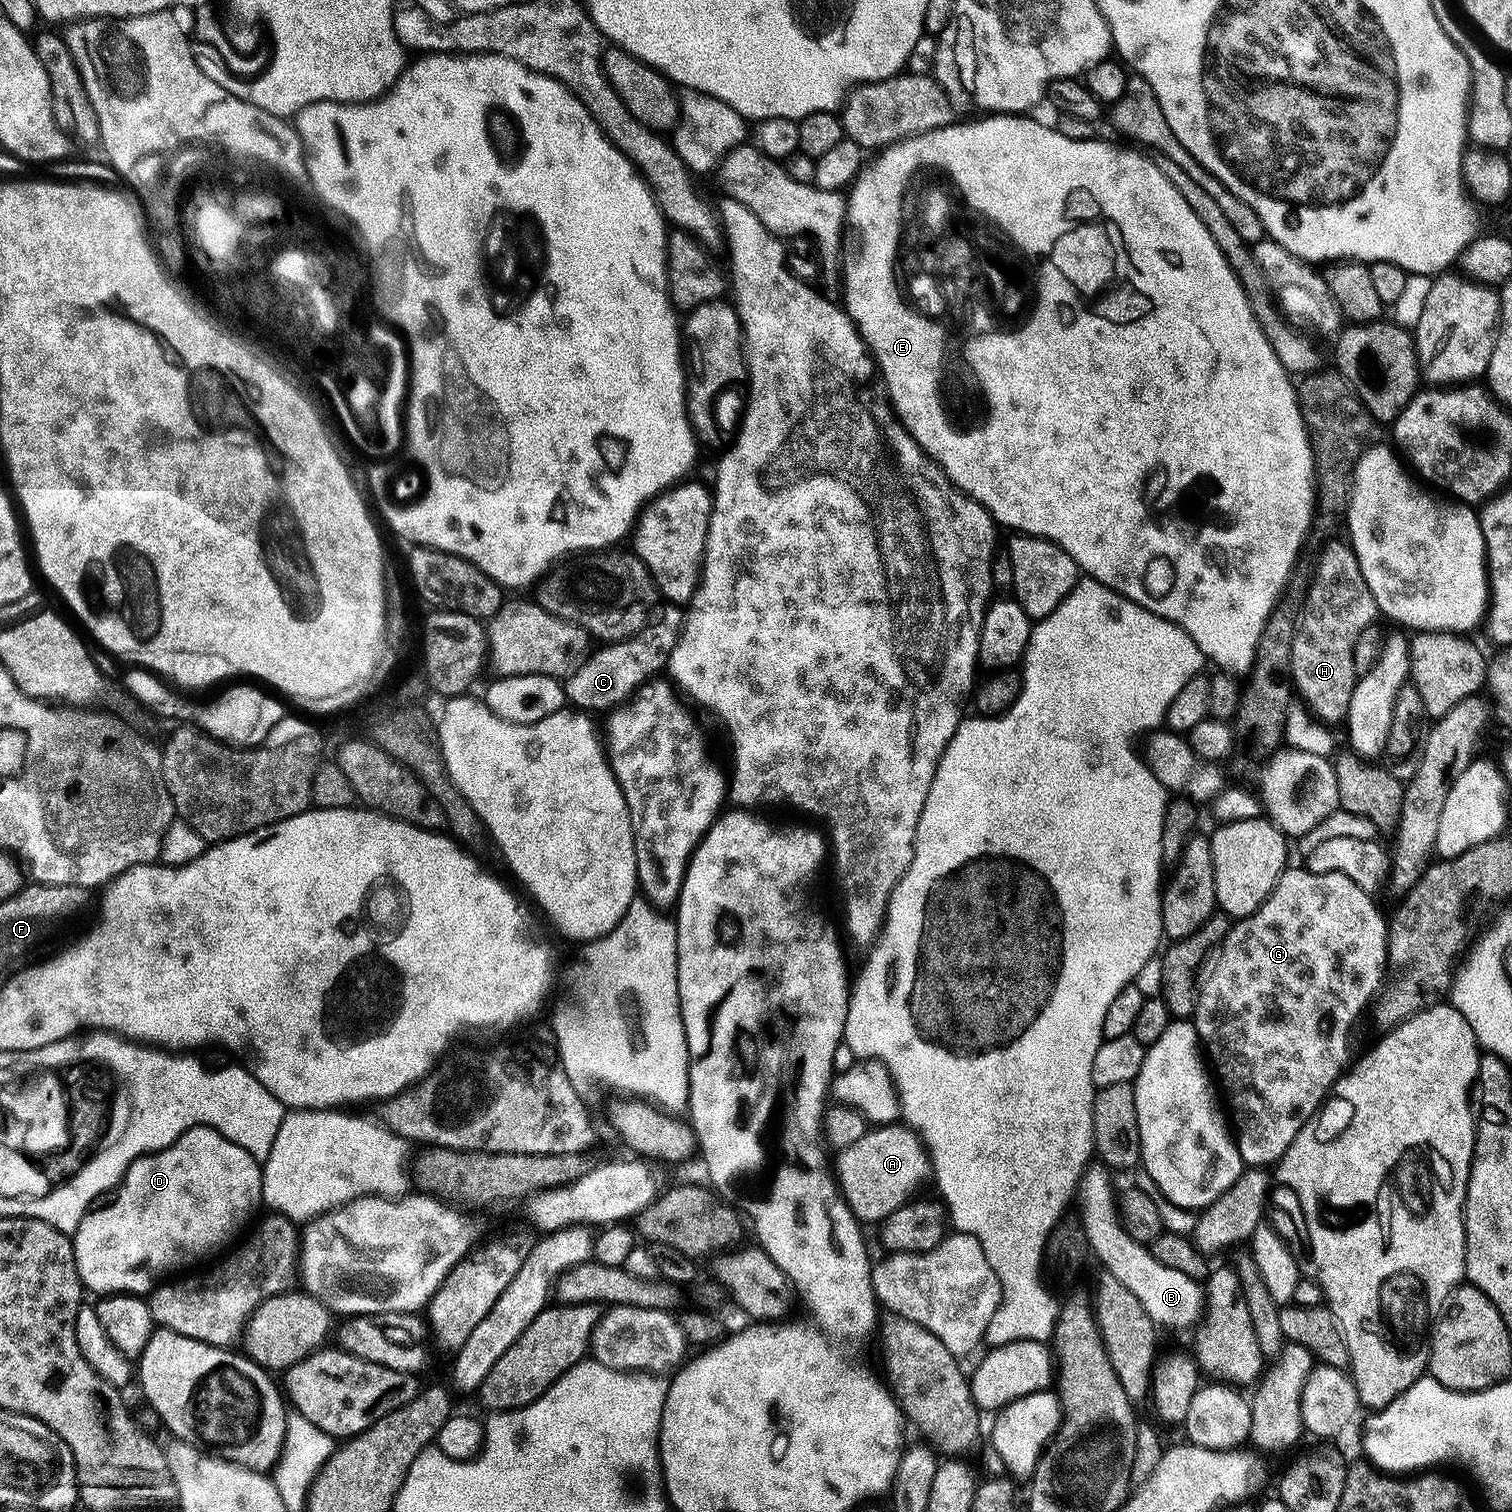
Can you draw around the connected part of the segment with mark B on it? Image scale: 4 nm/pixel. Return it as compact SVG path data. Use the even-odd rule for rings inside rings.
M1102 1164L1091 1165L1080 1180L1077 1189L1079 1217L1089 1240L1091 1253L1102 1262L1104 1270L1117 1278L1122 1286L1142 1302L1146 1314L1161 1329L1192 1328L1203 1321L1206 1313L1206 1292L1201 1281L1191 1280L1186 1274L1164 1266L1152 1256L1143 1244L1134 1242L1125 1233L1119 1220L1119 1205L1116 1189L1112 1184L1111 1171Z

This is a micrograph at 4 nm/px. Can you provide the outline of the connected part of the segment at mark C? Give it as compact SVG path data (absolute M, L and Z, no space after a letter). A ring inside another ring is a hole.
M661 603L654 613L654 622L643 628L634 638L617 644L604 644L593 651L577 672L563 681L562 688L568 695L573 709L584 714L607 714L614 708L628 703L648 681L657 679L667 669L674 646L680 640L682 612L677 605Z

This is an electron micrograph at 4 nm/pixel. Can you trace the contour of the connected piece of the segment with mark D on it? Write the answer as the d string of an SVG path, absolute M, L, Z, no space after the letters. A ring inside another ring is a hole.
M195 1128L190 1130L171 1148L161 1152L153 1152L151 1156L144 1156L140 1160L135 1160L128 1168L128 1173L120 1181L120 1187L115 1189L111 1193L110 1199L104 1203L93 1207L91 1212L86 1213L74 1234L76 1265L78 1266L80 1280L89 1293L97 1292L97 1297L100 1298L106 1296L138 1296L144 1298L165 1279L163 1276L167 1272L176 1272L179 1268L194 1263L195 1260L204 1260L207 1256L214 1255L219 1248L226 1247L247 1226L248 1219L252 1216L252 1208L261 1207L264 1204L264 1169L261 1161L255 1160L242 1146L228 1141L226 1137L218 1134L214 1129Z

